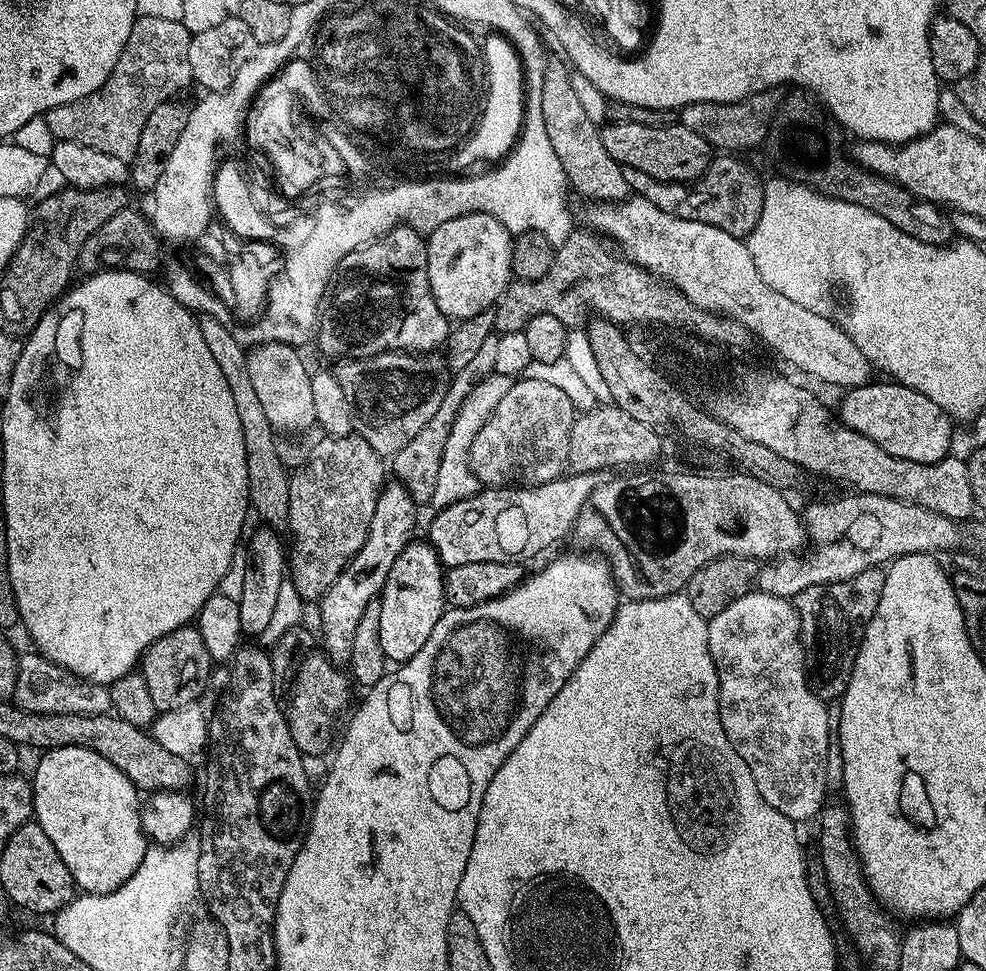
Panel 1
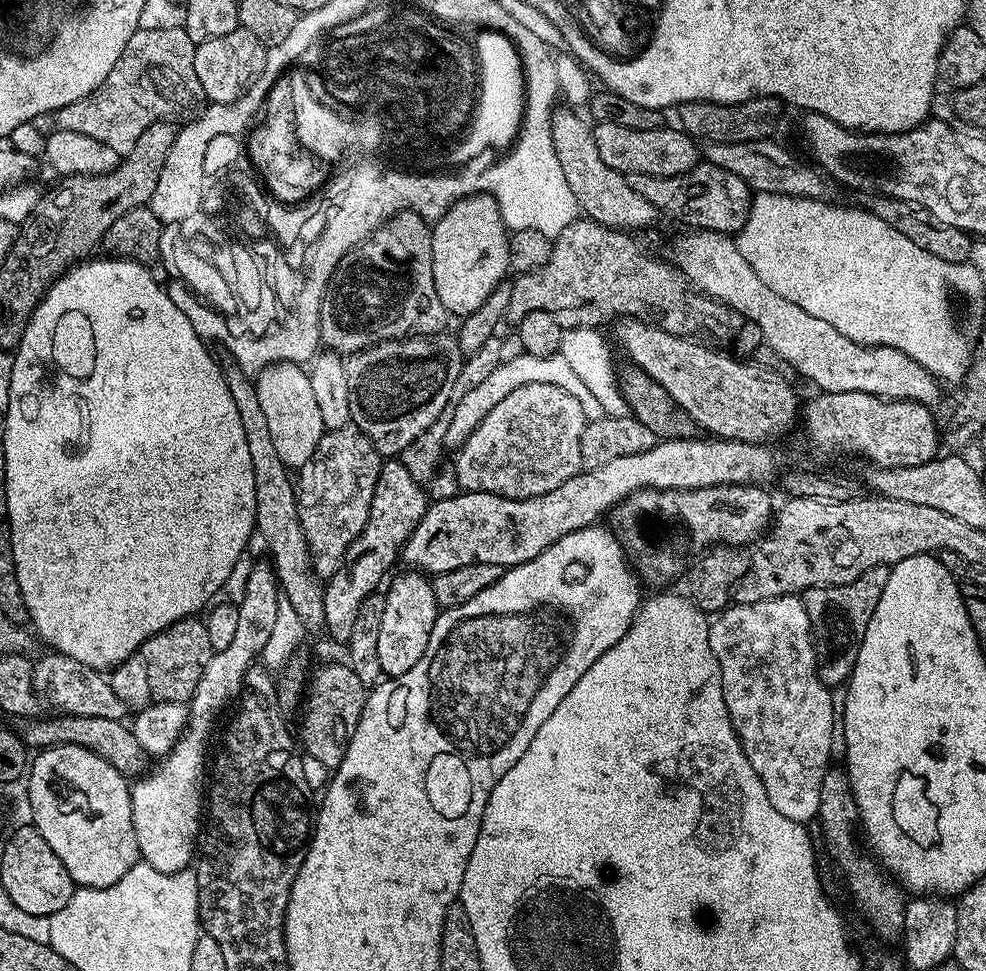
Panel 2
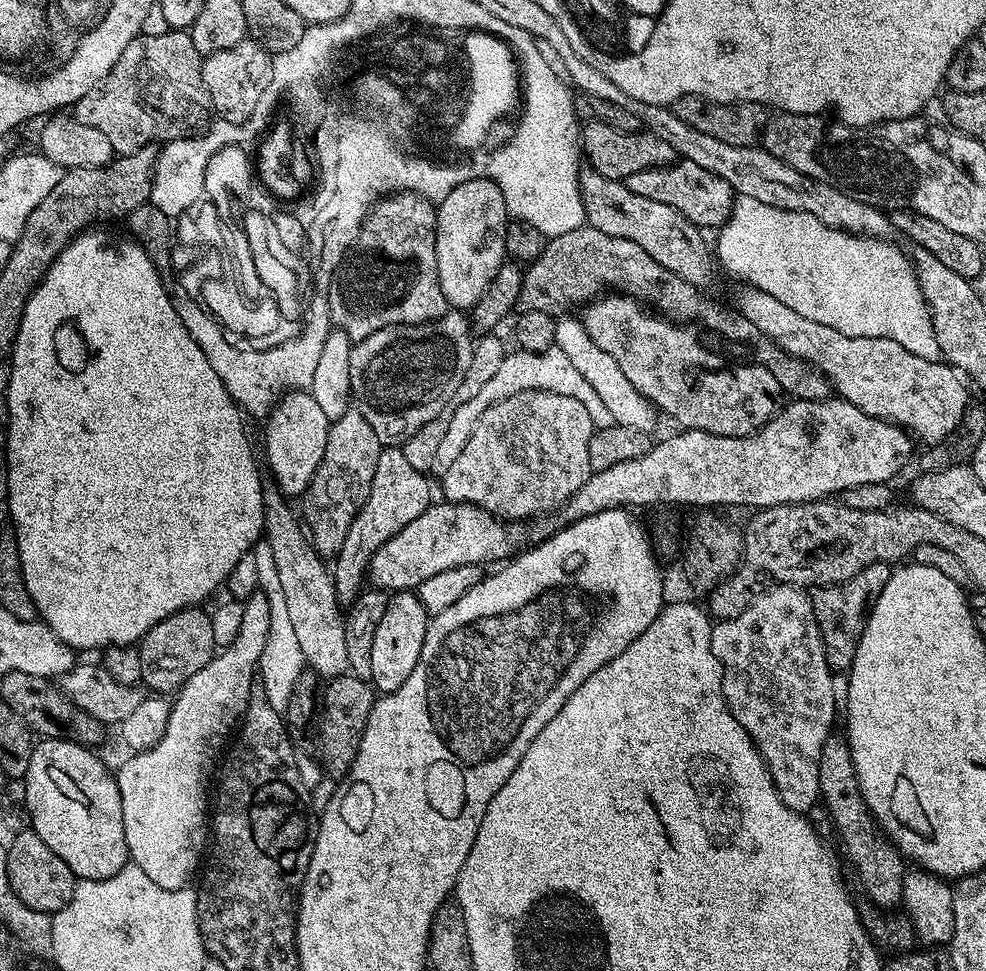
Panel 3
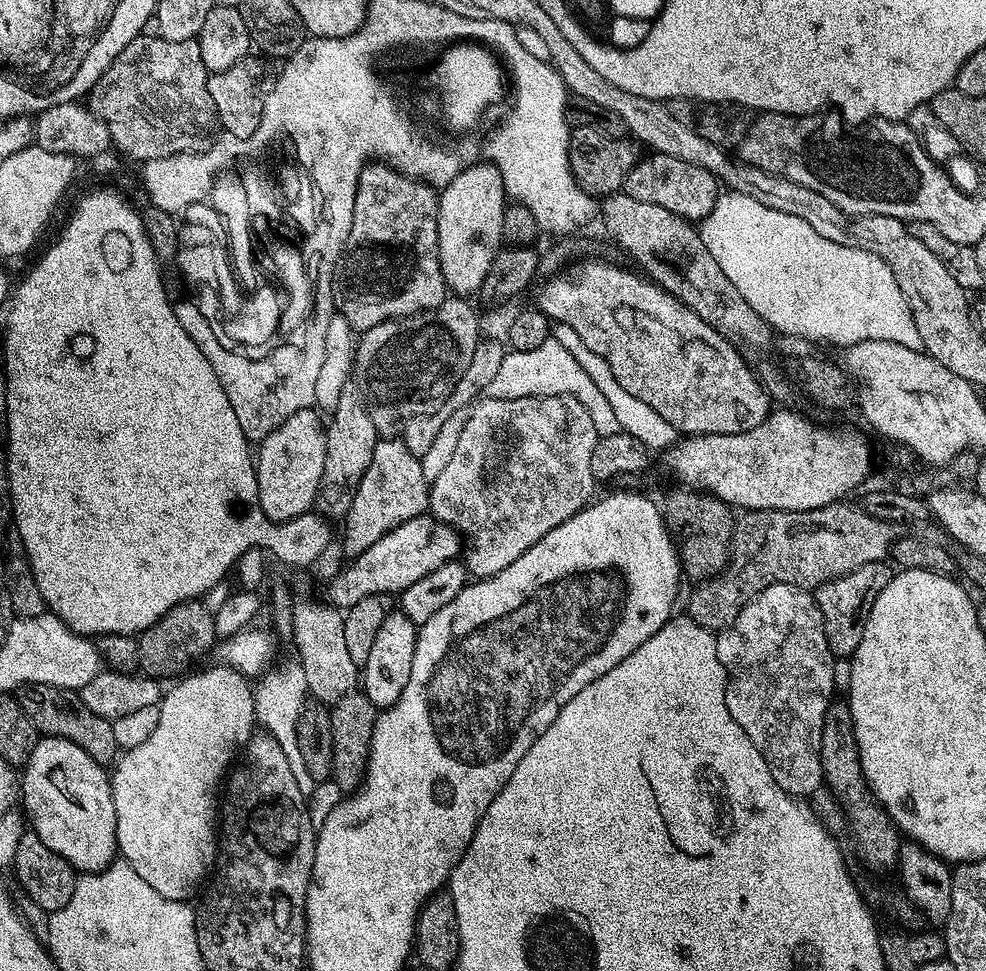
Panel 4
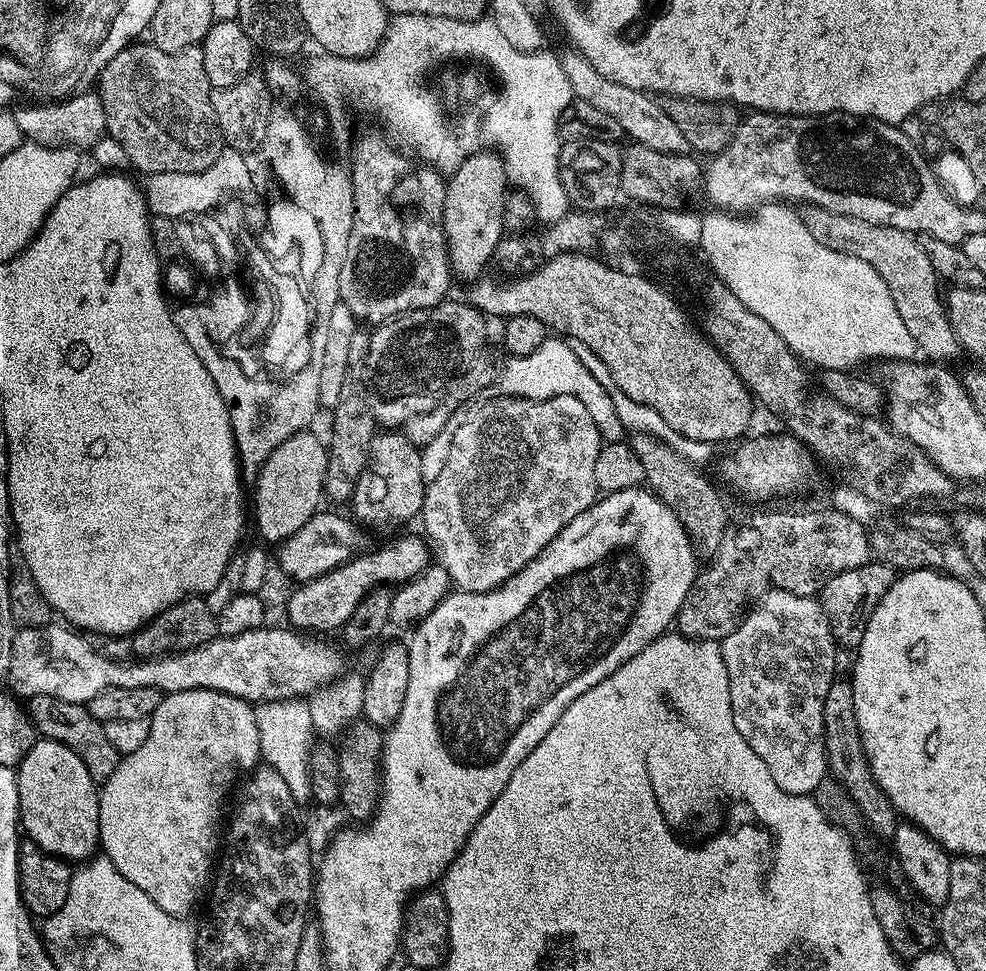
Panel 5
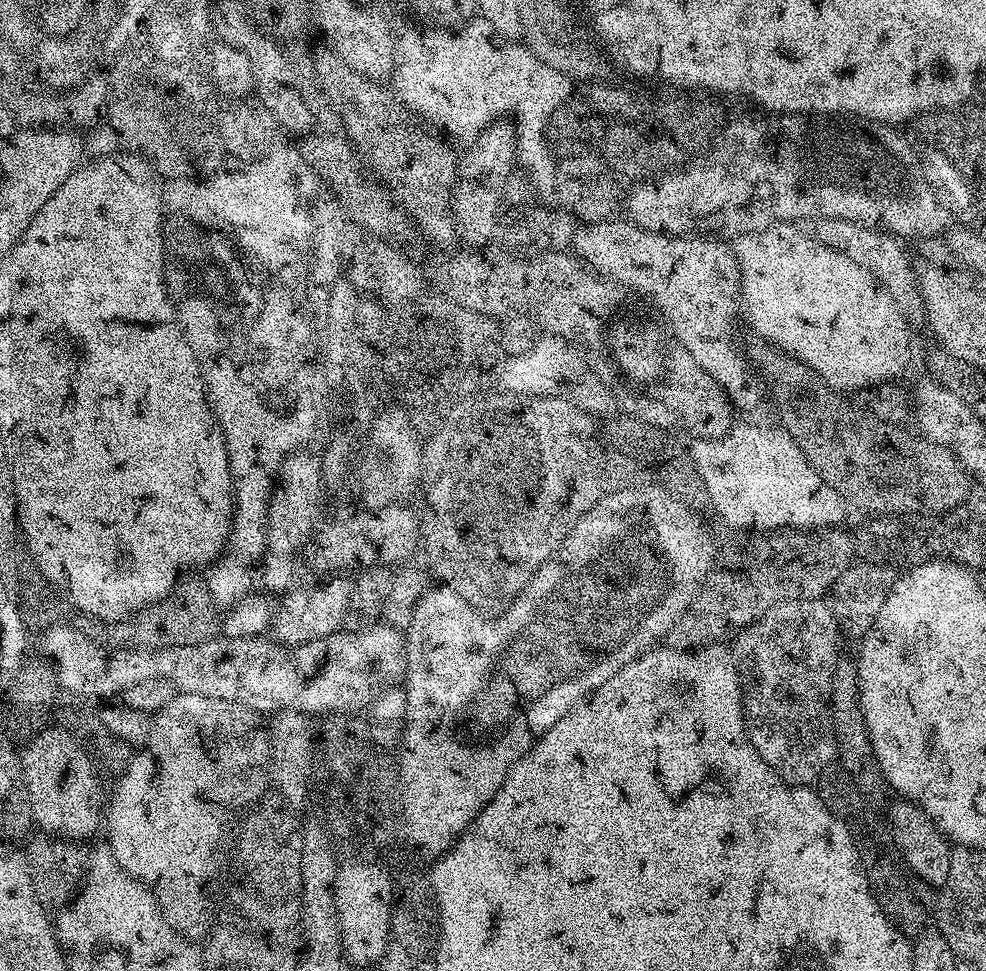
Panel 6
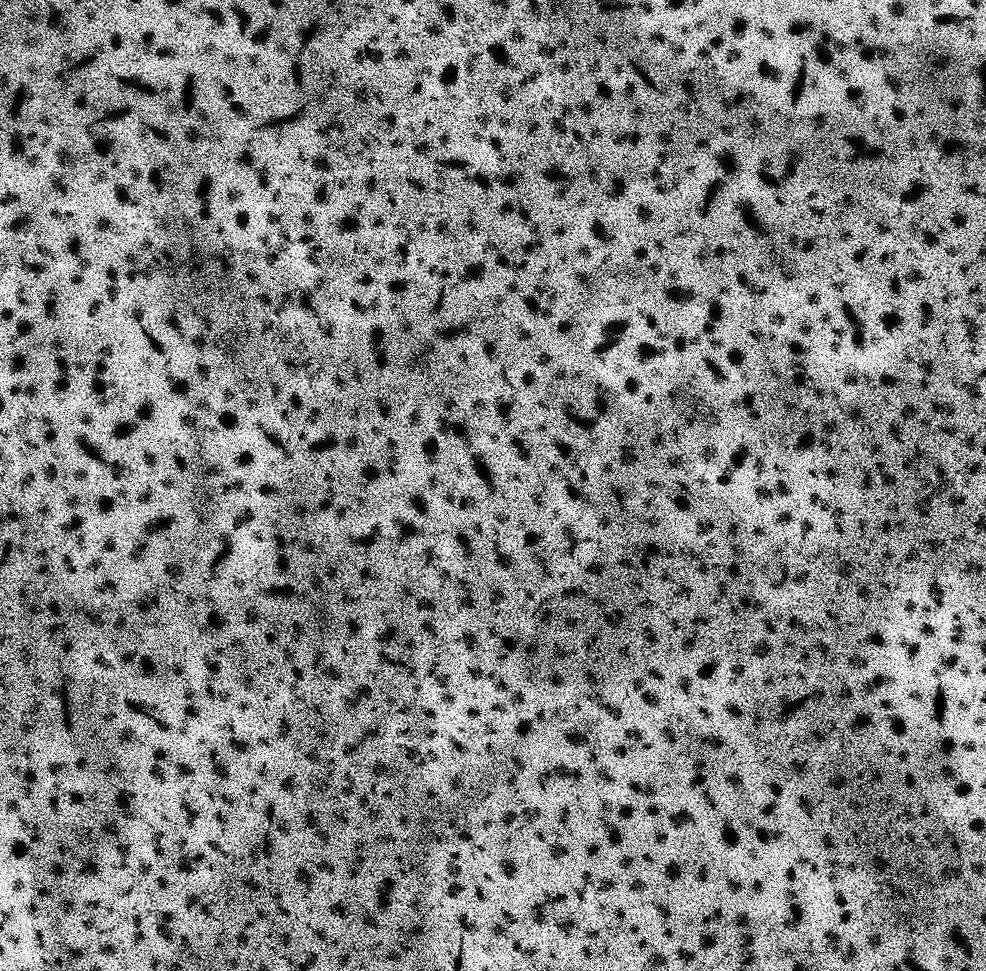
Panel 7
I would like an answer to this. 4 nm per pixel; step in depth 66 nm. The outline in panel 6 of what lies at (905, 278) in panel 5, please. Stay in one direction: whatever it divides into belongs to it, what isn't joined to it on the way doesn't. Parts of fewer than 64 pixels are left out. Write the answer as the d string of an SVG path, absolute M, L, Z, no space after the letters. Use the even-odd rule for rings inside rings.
M821 219L814 231L815 239L834 249L838 254L846 254L858 266L867 268L869 276L888 293L896 303L896 309L905 317L919 317L922 312L920 285L917 269L912 269L912 260L904 253L899 239L891 234L885 234L867 224L857 224L854 220Z

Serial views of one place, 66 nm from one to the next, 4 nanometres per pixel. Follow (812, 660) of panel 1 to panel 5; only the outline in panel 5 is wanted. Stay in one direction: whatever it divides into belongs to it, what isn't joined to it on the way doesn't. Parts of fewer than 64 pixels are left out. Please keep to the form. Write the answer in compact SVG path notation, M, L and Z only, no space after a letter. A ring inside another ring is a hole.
M869 562L854 570L846 570L842 574L834 574L818 593L818 599L832 636L841 649L855 649L862 642L862 634L866 630L868 615L878 606L878 602L890 590L896 580L897 573L882 563Z

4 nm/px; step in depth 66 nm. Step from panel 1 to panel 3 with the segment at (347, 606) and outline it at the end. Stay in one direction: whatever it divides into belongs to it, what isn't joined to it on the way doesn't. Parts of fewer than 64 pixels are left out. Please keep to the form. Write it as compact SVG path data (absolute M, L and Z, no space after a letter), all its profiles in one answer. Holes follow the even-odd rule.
M388 446L381 451L378 467L374 470L374 482L370 482L370 494L366 502L358 510L354 522L350 522L350 530L346 530L346 542L342 542L342 550L334 557L332 581L336 598L341 605L347 606L356 601L366 584L368 564L376 551L402 526L410 526L418 514L422 514L433 503L432 488L428 485L429 477L423 472L414 470L406 458L403 447Z

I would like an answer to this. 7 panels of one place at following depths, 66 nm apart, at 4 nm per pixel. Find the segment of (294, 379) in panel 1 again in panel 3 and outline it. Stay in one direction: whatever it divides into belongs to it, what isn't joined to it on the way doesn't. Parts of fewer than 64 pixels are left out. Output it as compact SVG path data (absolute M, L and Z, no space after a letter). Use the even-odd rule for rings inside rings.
M306 390L285 393L270 411L266 424L264 446L266 460L277 482L277 489L287 497L299 497L308 488L312 476L325 453L331 420L321 410L313 396Z

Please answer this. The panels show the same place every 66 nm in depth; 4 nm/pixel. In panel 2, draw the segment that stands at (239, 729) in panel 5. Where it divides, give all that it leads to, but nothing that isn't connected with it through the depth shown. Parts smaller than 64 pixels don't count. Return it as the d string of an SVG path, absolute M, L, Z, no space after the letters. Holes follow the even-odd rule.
M253 563L242 602L236 605L238 627L234 638L226 650L213 652L210 662L206 662L206 670L202 670L202 678L198 678L198 686L188 704L188 722L184 731L176 739L171 752L157 763L160 765L131 785L134 838L138 842L139 859L154 866L154 870L182 872L193 863L202 832L202 805L206 800L204 751L208 748L212 727L220 711L239 697L246 670L257 663L273 633L281 599L280 583L276 581L276 571L271 563Z

